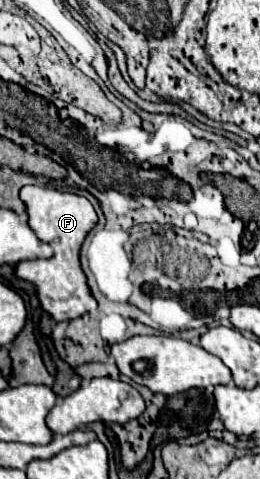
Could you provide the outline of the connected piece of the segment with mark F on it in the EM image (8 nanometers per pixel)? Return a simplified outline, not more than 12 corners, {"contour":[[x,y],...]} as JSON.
{"contour":[[24,185],[28,225],[52,259],[22,261],[56,321],[98,303],[80,267],[80,247],[98,223],[76,193]]}

